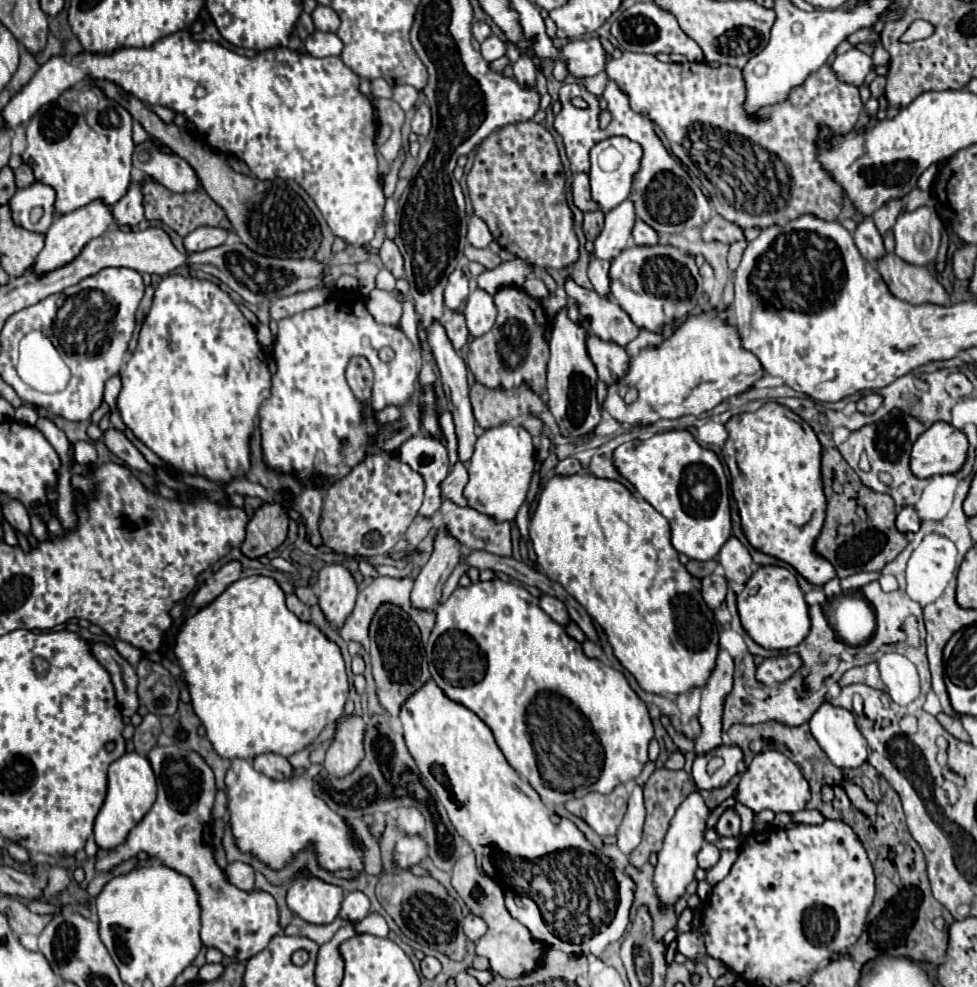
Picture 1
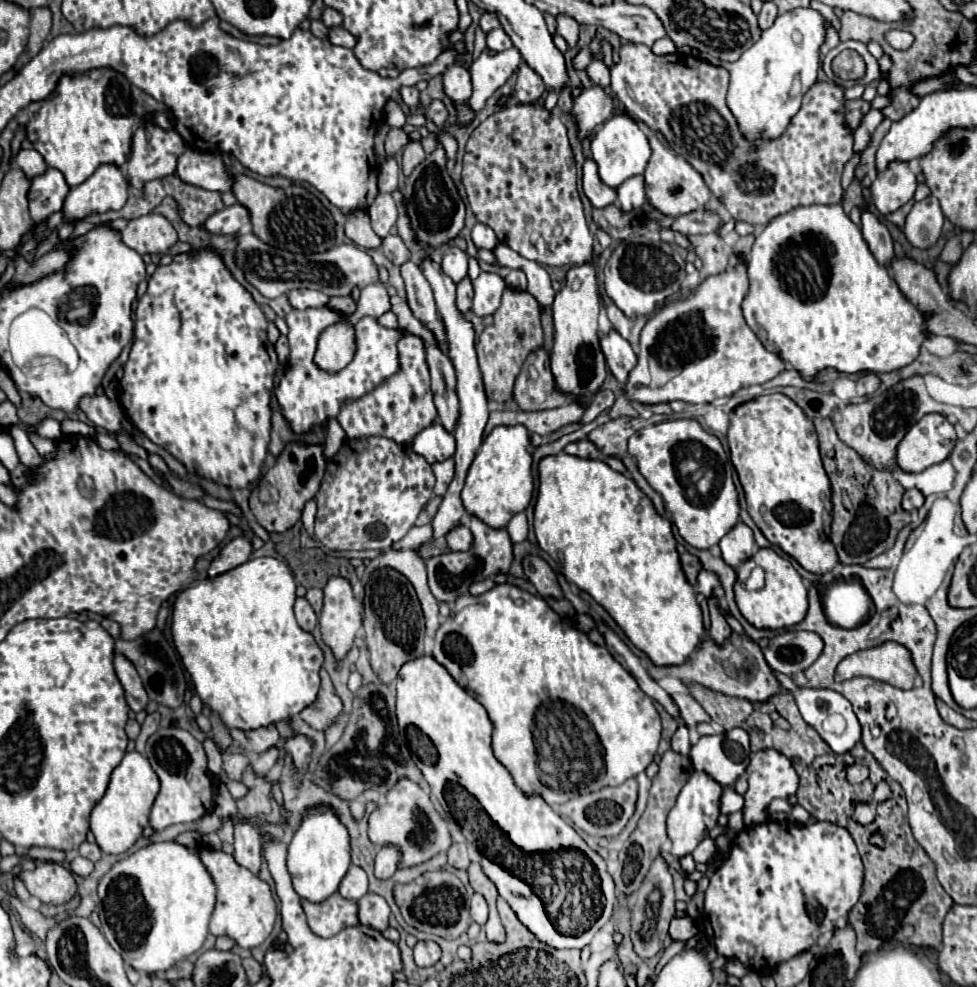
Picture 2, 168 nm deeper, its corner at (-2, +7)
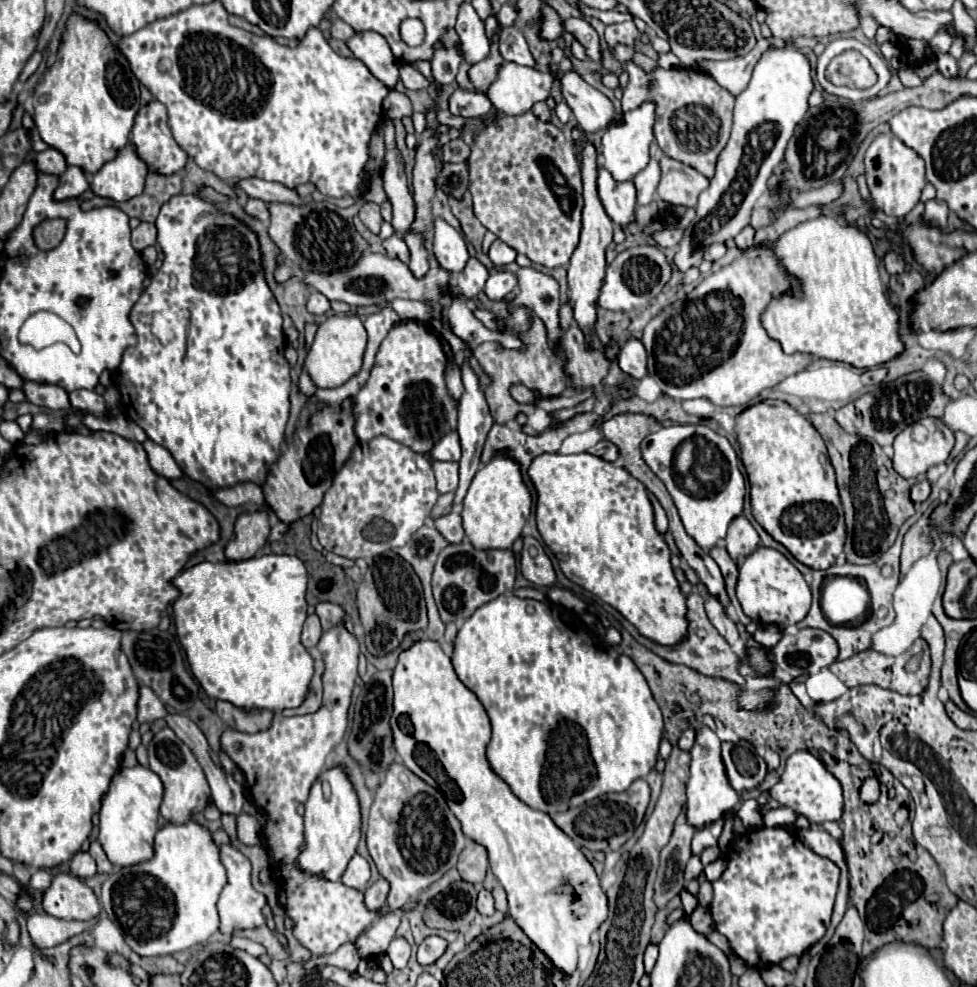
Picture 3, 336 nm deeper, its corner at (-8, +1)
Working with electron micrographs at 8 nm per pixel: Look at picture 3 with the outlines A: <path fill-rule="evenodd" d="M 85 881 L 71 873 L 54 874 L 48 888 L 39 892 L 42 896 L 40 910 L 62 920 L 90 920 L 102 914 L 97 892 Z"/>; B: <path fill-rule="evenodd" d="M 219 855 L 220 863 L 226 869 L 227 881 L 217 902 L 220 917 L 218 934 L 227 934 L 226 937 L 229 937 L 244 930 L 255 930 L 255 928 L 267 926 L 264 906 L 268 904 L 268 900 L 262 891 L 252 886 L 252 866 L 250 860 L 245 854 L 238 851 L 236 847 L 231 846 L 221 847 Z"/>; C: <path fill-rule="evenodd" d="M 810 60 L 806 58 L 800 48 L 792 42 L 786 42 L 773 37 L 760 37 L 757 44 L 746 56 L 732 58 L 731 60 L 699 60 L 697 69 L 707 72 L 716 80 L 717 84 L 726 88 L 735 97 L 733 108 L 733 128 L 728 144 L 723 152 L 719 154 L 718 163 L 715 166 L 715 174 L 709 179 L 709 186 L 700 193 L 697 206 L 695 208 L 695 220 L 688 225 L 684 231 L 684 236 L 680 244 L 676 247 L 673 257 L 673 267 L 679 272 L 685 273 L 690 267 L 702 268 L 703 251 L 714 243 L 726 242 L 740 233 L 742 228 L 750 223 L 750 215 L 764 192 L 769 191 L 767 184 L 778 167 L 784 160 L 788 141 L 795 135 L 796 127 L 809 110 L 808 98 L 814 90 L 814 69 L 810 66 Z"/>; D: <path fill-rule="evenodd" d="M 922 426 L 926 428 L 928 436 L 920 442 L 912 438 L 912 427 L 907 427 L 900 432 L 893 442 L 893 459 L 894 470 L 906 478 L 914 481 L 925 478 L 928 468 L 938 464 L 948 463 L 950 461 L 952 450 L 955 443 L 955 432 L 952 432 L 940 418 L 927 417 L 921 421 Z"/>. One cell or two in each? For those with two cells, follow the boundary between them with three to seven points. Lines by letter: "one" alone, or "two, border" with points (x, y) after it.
A: one
B: one
C: two, border (783, 41), (779, 46), (769, 47), (760, 56), (753, 65), (748, 83), (735, 97)
D: one

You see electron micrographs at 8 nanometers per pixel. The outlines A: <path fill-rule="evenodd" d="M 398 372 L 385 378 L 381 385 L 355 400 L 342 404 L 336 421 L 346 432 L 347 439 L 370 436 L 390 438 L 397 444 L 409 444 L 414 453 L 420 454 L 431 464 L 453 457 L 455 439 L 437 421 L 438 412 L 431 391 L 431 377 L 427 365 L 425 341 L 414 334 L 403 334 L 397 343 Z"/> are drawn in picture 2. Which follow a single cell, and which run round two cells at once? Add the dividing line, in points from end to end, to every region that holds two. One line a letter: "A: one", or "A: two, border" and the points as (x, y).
A: two, border (437, 421), (430, 423), (422, 429), (410, 442), (411, 444)

